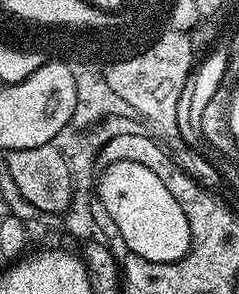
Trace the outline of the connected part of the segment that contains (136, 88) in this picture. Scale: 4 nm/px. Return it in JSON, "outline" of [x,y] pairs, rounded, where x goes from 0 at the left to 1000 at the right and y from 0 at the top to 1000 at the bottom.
{"outline":[[[682,105],[640,146],[615,153],[573,187],[448,214],[444,245],[435,241],[460,313],[477,327],[519,333],[519,347],[552,361],[561,384],[607,418],[615,408],[644,432],[640,459],[745,537],[762,537],[762,527],[787,517],[778,483],[753,456],[753,432],[741,425],[741,364],[762,313],[799,282],[803,235],[820,218],[812,150],[795,129],[774,109]]]}

